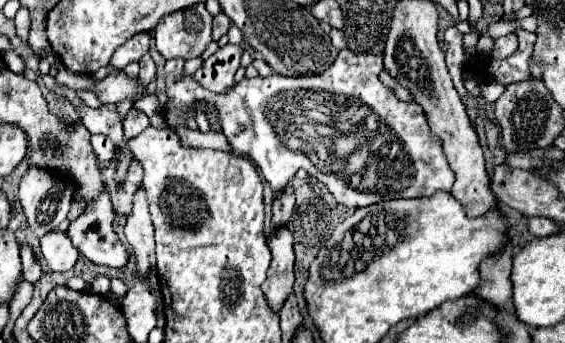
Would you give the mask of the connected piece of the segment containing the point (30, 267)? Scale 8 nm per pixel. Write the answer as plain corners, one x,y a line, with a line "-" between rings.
24,243
20,247
20,257
22,257
22,267
24,267
24,275
22,277
26,281
30,281
30,283
36,283
40,279
40,275
42,275
42,267
36,261
36,257
32,253
32,247
28,243

